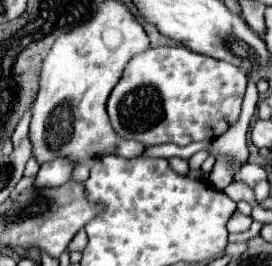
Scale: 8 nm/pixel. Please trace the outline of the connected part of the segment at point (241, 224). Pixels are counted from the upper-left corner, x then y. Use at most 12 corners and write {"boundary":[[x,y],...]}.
{"boundary":[[235,212],[227,222],[227,230],[247,232],[251,216]]}

